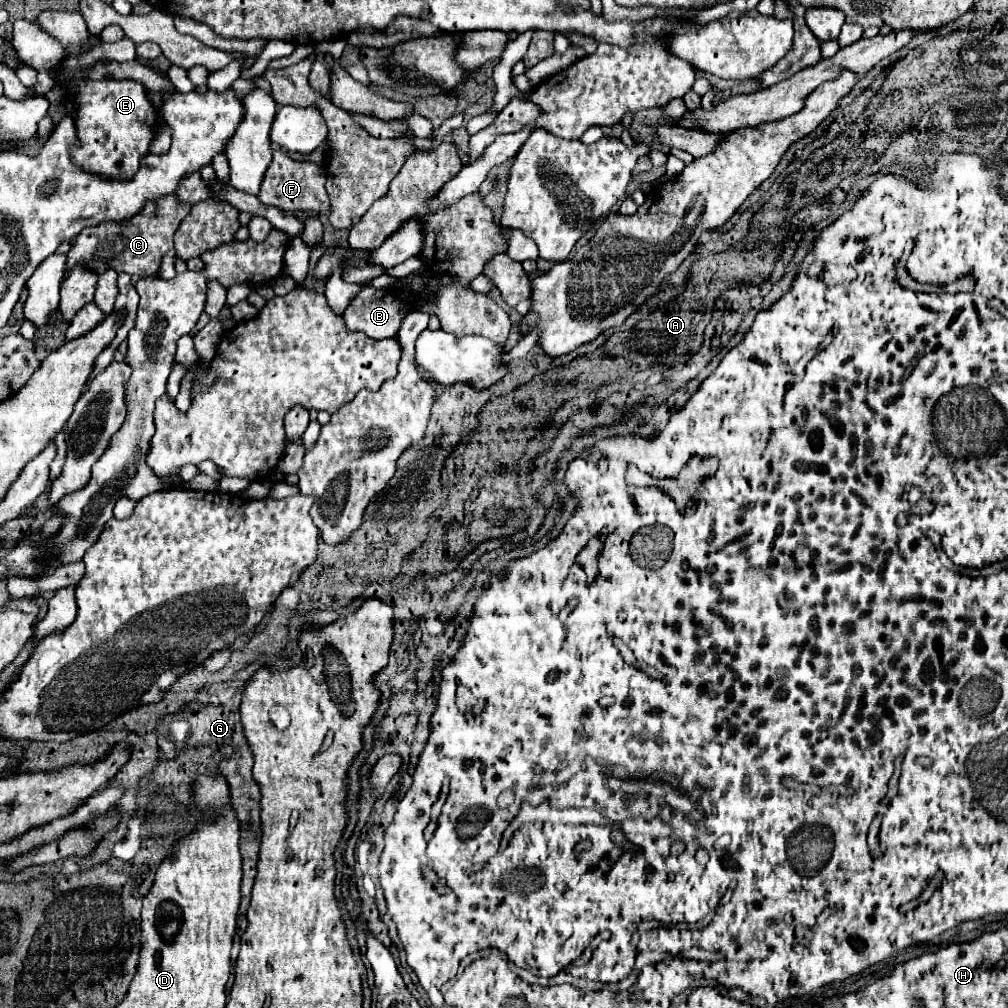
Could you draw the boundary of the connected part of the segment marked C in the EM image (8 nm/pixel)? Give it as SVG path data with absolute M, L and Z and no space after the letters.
M190 172L188 176L184 176L184 180L180 180L178 188L174 194L156 198L152 202L148 202L142 212L138 212L136 216L132 216L130 220L124 222L100 222L98 226L90 226L84 228L76 240L72 250L68 252L68 270L72 270L74 264L82 262L86 268L102 274L108 268L114 268L116 272L126 272L130 276L154 276L160 268L160 256L164 256L164 252L172 250L172 236L176 232L176 228L180 226L182 218L190 212L192 204L200 202L208 198L208 188L204 184L204 180L200 178L198 172Z

